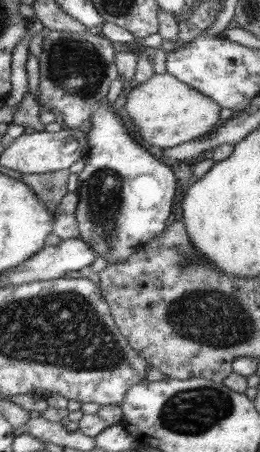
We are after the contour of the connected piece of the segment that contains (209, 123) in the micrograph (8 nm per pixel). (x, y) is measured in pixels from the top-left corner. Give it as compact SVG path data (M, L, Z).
M155 74L150 81L140 84L136 88L129 89L129 95L124 104L124 110L128 114L128 118L132 119L134 126L138 128L138 134L150 146L158 148L172 148L194 139L199 139L206 132L210 132L218 122L220 122L220 105L210 97L204 96L198 89L192 88L190 85L184 84L171 74Z

